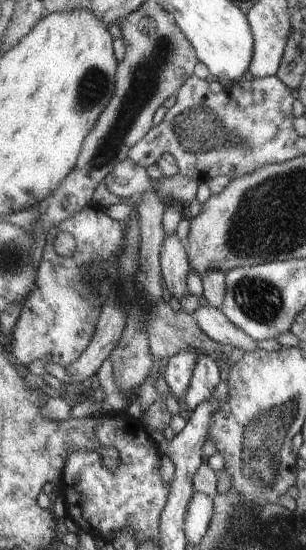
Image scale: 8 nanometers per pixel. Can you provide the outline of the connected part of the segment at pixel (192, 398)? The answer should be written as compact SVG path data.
M202 355L200 363L192 371L192 381L186 393L176 399L182 401L190 411L194 411L198 403L212 397L212 391L218 387L218 383L220 383L220 363L216 361L214 355Z

